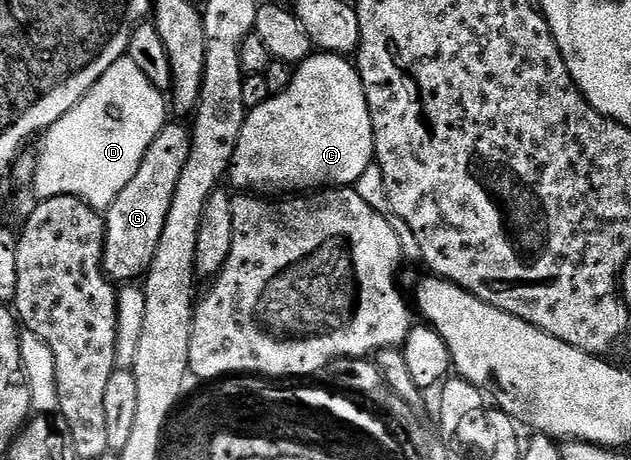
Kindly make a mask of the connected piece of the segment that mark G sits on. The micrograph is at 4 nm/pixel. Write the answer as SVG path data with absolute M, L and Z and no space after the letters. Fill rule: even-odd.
M165 124L154 143L150 143L134 179L122 187L118 199L106 211L104 271L113 282L132 283L135 277L143 278L154 259L154 251L158 251L158 239L162 239L162 227L166 227L166 217L170 215L174 193L192 147L192 129L172 124Z

